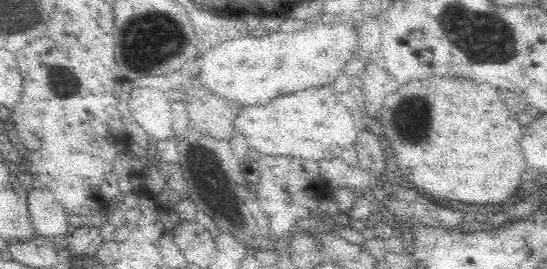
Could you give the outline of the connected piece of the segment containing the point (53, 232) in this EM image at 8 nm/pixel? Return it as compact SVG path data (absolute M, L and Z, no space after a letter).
M29 186L27 192L29 224L35 235L48 240L64 240L68 232L68 214L56 202L56 197L45 189Z

